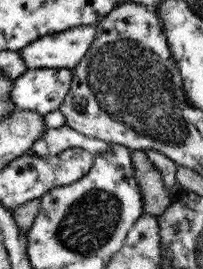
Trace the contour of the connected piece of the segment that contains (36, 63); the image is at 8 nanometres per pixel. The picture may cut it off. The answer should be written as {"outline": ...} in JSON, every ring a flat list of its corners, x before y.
{"outline":[[99,24,80,26,65,32,47,34,19,51,27,69,68,68,81,64,98,37]]}

